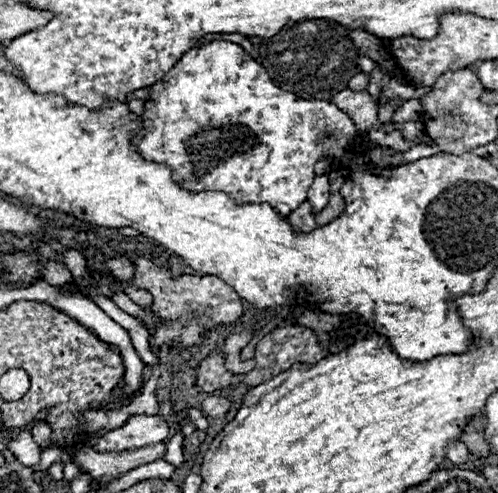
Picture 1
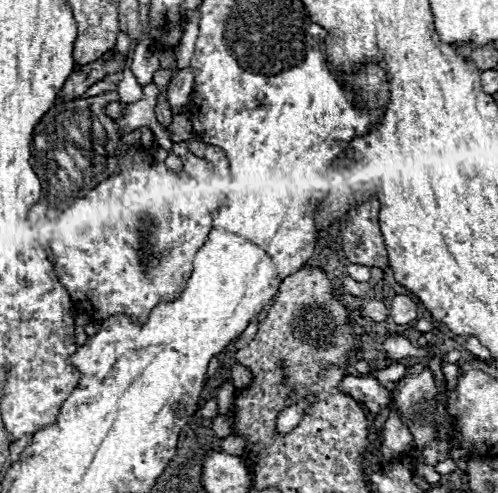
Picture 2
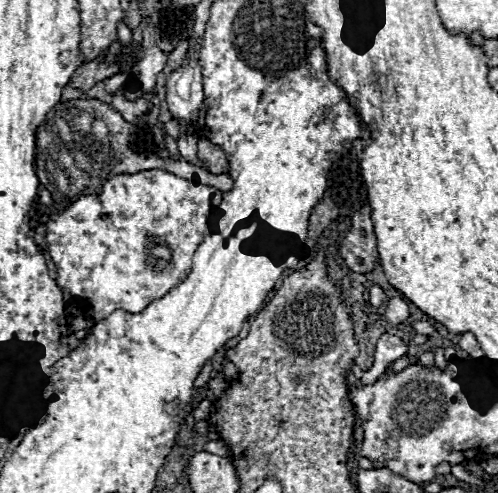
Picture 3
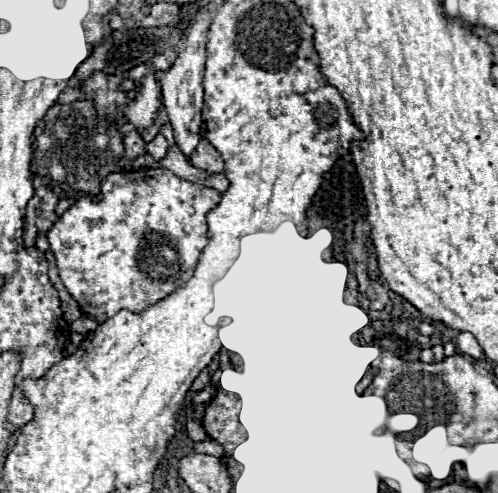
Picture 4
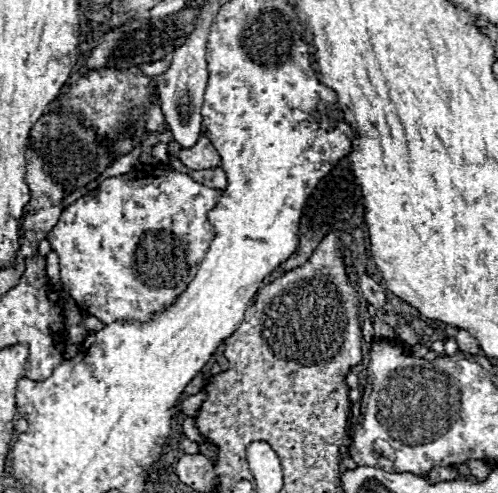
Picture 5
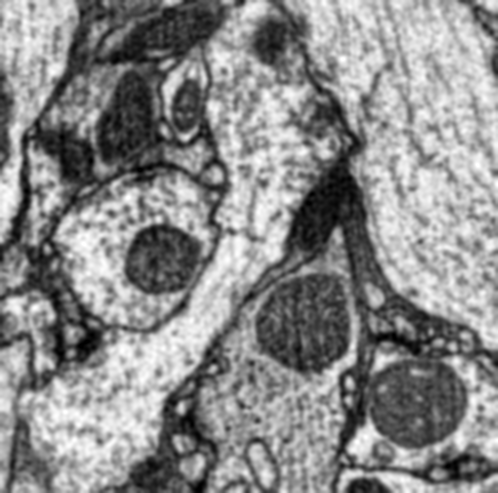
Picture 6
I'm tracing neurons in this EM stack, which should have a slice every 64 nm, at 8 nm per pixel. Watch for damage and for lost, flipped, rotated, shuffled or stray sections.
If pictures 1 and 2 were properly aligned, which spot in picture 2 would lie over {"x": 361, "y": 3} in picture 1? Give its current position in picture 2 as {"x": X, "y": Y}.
{"x": 28, "y": 89}

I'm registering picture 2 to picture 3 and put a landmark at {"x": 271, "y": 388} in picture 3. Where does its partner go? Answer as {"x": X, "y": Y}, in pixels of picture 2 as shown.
{"x": 276, "y": 387}

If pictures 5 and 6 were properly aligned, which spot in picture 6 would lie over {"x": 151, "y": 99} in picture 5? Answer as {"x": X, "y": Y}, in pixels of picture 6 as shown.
{"x": 151, "y": 99}

